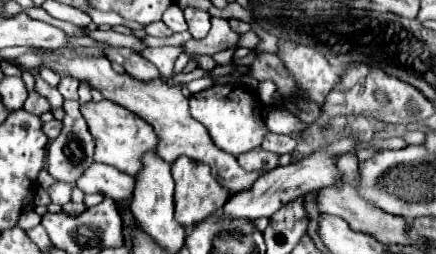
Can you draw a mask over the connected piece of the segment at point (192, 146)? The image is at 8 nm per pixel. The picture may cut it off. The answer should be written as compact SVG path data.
M38 49L36 55L42 59L42 67L52 69L62 79L72 77L80 83L88 83L88 87L100 91L104 95L104 99L122 105L124 109L136 113L146 123L150 123L152 129L156 131L156 135L160 137L158 155L164 161L176 161L180 155L186 155L194 161L206 163L206 165L212 167L212 175L234 193L238 193L242 189L248 189L258 177L264 175L264 171L246 171L246 169L242 169L234 155L218 149L214 145L214 141L210 141L210 135L206 133L206 127L190 117L188 99L180 93L178 85L168 85L160 79L146 83L146 81L138 81L138 79L130 77L128 73L116 73L112 69L112 63L106 57L84 57L84 55L66 57L58 51L42 51L42 49Z

